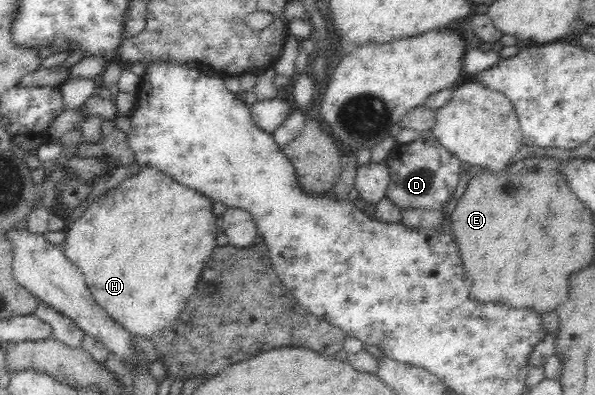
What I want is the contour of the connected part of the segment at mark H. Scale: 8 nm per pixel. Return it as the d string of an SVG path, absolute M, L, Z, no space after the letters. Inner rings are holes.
M142 167L137 174L117 183L115 188L96 197L95 201L91 202L86 210L82 212L82 215L66 227L66 238L62 245L63 253L65 253L65 257L69 259L69 262L81 269L85 277L85 283L87 283L87 289L89 289L89 293L91 293L91 297L93 297L97 305L107 311L107 314L115 322L119 323L119 325L129 331L134 337L142 337L150 342L154 342L152 338L155 335L159 335L166 328L172 327L177 317L180 316L181 311L186 307L188 300L192 298L205 263L210 259L214 248L217 246L215 238L217 238L220 231L217 226L218 217L213 213L213 203L214 201L209 199L209 197L205 197L200 192L173 181L169 175L157 171L157 168Z

